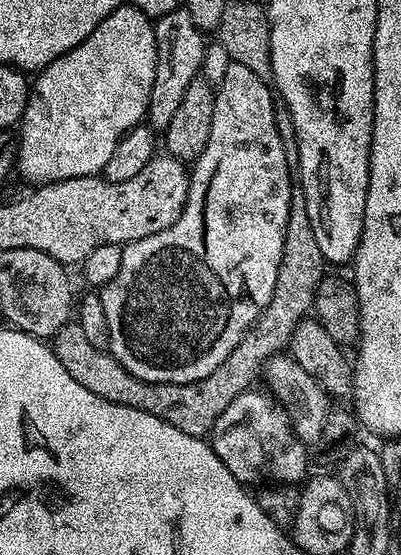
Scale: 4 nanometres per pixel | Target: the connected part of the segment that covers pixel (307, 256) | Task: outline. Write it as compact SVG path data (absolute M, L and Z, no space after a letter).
M274 98L274 113L278 133L282 137L282 149L286 152L292 196L290 217L284 230L284 256L270 305L266 305L264 312L256 318L256 322L244 334L244 340L232 350L230 357L226 357L226 361L222 361L222 365L218 365L218 369L214 369L210 377L193 383L151 383L134 377L107 350L90 345L79 324L70 321L55 335L50 346L58 361L62 361L66 373L70 373L70 377L74 377L78 385L86 385L90 393L98 393L98 397L111 403L150 413L174 425L174 429L182 429L182 433L204 437L211 432L214 421L222 417L226 405L230 405L234 397L255 384L252 382L258 379L265 361L271 355L281 354L291 344L294 329L313 310L316 290L326 276L326 264L322 249L318 249L318 240L314 237L314 225L310 225L310 213L306 213L306 197L300 188L298 141L294 137L294 121L290 121L290 109L286 109L286 101Z

